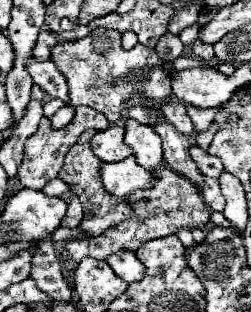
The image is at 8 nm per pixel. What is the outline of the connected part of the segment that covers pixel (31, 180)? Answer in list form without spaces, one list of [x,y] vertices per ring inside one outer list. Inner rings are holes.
[[[77,107],[77,113],[75,117],[71,119],[71,123],[63,129],[53,129],[51,127],[51,121],[47,117],[41,119],[39,123],[39,129],[33,137],[29,137],[29,141],[25,143],[25,157],[23,157],[23,163],[21,163],[21,169],[17,173],[17,179],[21,185],[26,188],[35,190],[41,190],[45,187],[46,183],[57,177],[63,161],[65,161],[65,155],[67,155],[67,149],[71,149],[79,135],[83,131],[87,131],[89,127],[109,127],[109,121],[103,113],[97,113],[95,109],[89,109],[89,107]]]

